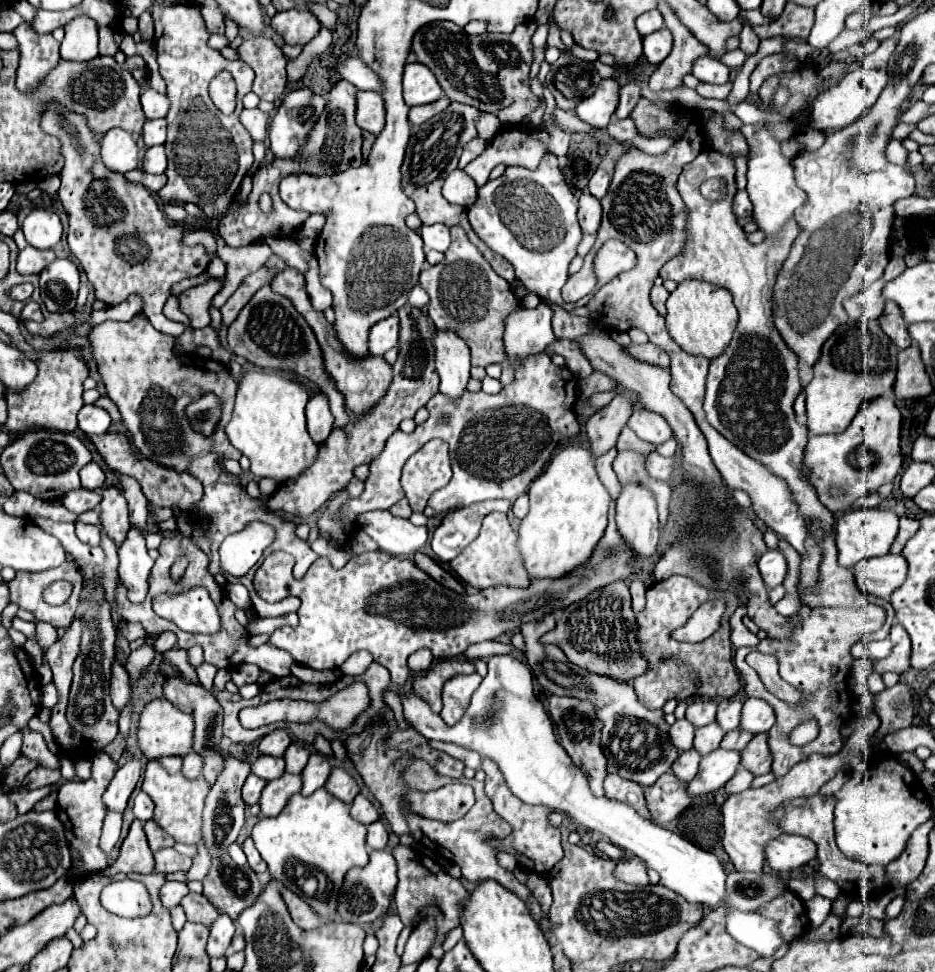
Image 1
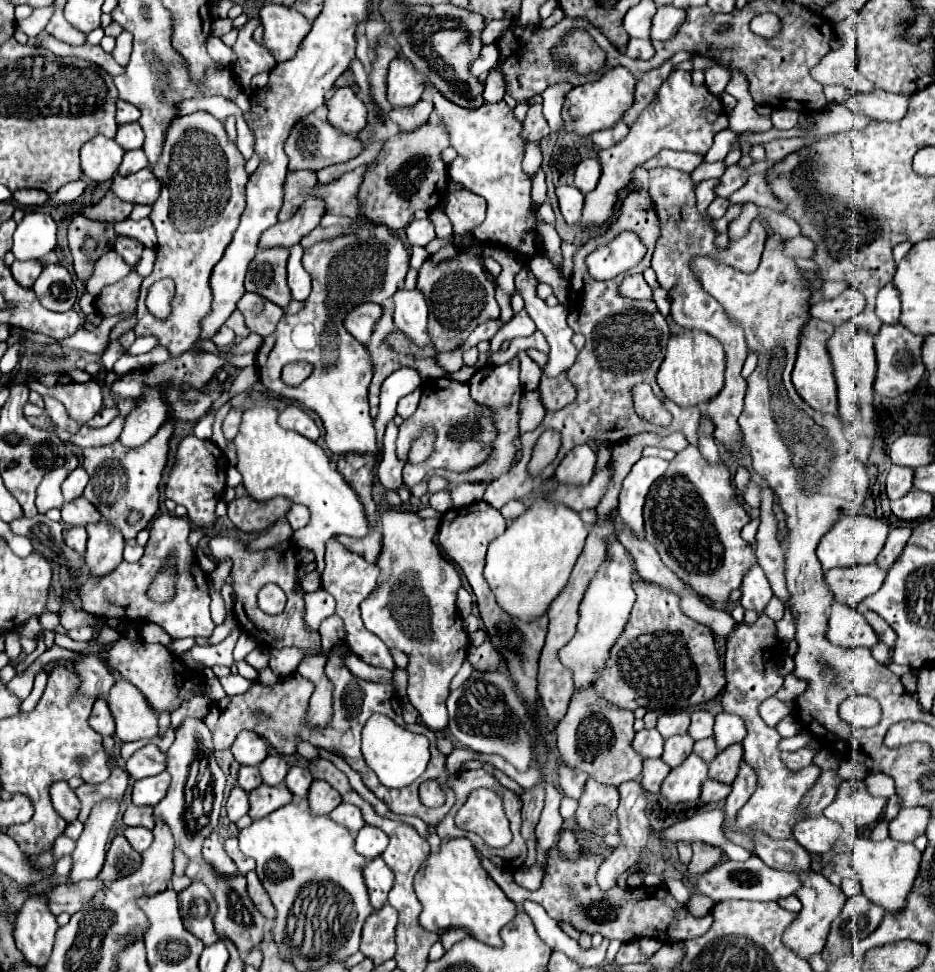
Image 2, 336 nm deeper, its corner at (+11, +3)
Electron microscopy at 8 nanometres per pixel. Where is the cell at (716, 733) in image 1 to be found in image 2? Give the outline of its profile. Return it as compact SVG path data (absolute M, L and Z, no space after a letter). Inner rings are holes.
M674 735L674 737L668 737L666 743L664 743L664 753L662 753L662 761L668 765L668 767L678 767L690 753L692 753L692 737L688 735Z

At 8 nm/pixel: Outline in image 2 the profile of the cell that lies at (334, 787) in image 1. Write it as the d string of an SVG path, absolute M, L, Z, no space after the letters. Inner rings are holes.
M312 781L310 793L308 793L308 805L312 815L326 815L332 809L336 809L342 803L340 793L330 787L326 781Z

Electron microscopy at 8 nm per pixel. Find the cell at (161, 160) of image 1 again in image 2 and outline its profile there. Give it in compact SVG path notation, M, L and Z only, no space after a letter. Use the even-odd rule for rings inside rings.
M142 149L126 151L126 153L124 153L124 161L120 163L118 175L120 175L120 177L126 177L126 175L130 175L130 173L136 173L136 171L144 169L146 165L148 165L148 159L144 157L144 151L142 151Z

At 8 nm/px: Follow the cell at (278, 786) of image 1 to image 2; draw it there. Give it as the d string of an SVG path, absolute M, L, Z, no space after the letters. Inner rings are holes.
M260 785L254 791L250 791L250 811L248 811L248 815L254 821L262 819L262 817L270 815L272 811L288 805L290 801L292 801L292 793L288 793L286 785L276 785L276 787Z

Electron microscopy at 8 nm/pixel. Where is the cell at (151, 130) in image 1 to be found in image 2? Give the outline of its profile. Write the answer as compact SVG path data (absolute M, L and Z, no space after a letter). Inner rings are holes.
M124 123L118 127L116 133L116 143L124 149L124 151L132 151L132 149L140 149L144 143L144 131L140 129L138 123Z

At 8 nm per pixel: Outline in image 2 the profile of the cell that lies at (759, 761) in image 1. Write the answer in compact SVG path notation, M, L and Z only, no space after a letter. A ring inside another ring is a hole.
M730 745L728 749L720 751L718 757L708 765L708 777L726 785L732 785L738 773L738 763L742 759L742 745Z

